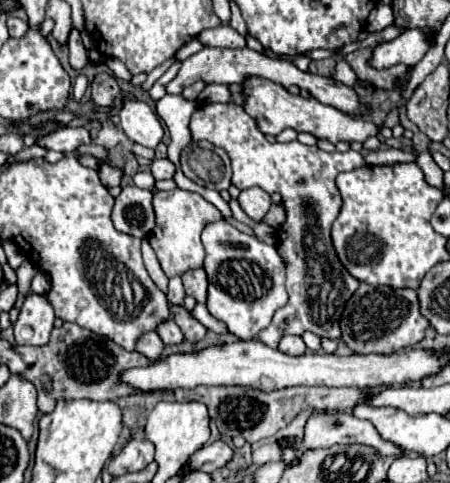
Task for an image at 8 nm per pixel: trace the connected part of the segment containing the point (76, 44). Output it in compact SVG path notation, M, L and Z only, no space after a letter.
M73 29L71 35L69 35L69 65L75 69L75 71L81 71L83 67L87 67L89 59L87 59L87 49L81 45L81 37L79 37L79 31Z

